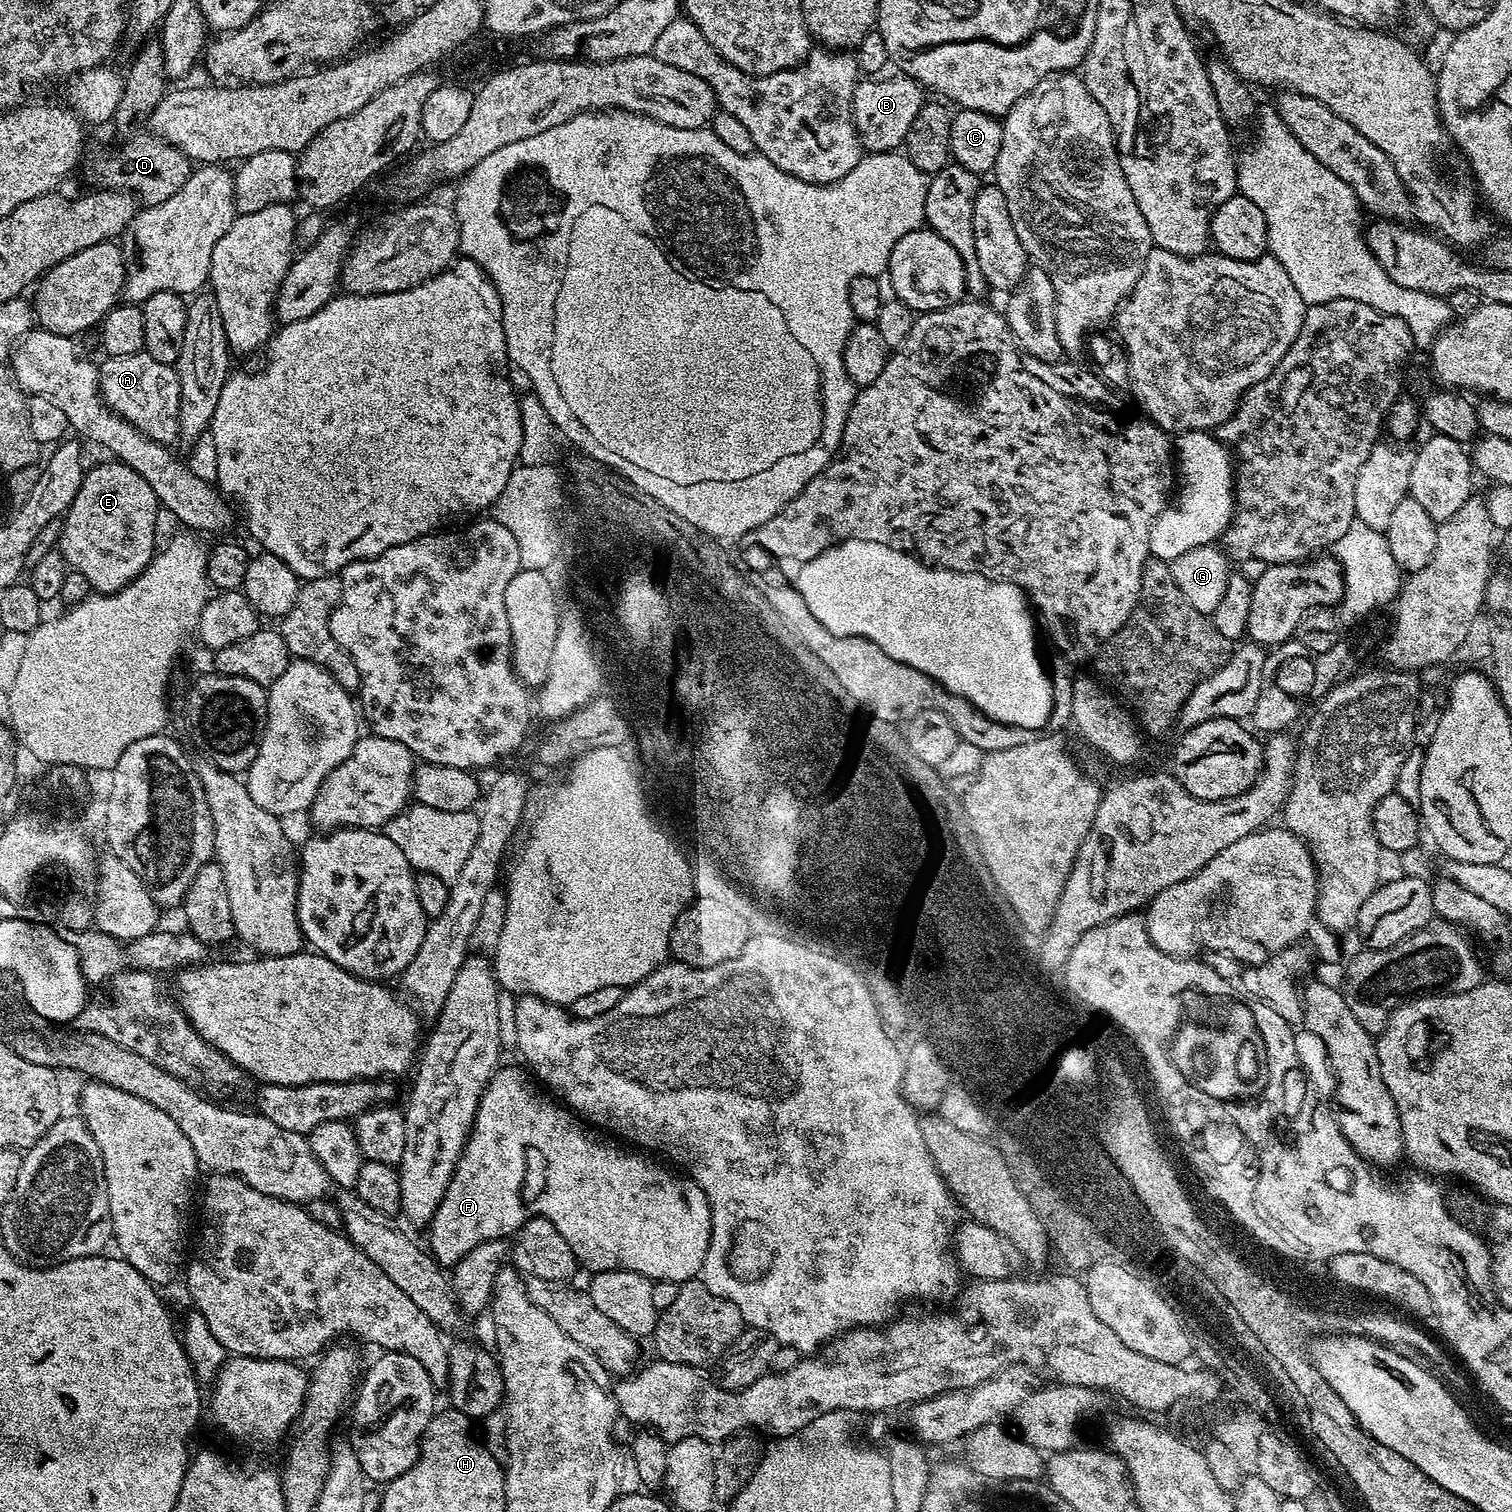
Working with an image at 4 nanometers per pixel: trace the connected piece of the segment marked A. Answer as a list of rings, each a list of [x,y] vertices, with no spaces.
[[[145,351],[125,356],[110,356],[103,362],[105,364],[99,365],[100,394],[108,407],[154,442],[175,445],[180,435],[178,426],[180,387],[175,367],[166,362],[157,362]]]

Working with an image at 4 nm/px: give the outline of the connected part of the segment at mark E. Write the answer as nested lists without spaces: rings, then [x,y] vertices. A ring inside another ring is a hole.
[[[101,462],[89,467],[84,473],[84,481],[78,490],[78,494],[74,498],[74,502],[69,506],[67,512],[62,517],[62,527],[60,530],[60,540],[58,551],[64,555],[64,561],[67,562],[69,569],[86,577],[86,582],[90,582],[93,593],[103,594],[105,592],[117,592],[122,590],[134,578],[138,578],[138,574],[142,574],[142,570],[146,570],[146,566],[152,561],[152,557],[158,551],[158,543],[156,544],[156,508],[158,509],[158,501],[154,490],[150,490],[150,482],[146,482],[146,478],[142,478],[142,474],[138,474],[130,466],[119,462]]]

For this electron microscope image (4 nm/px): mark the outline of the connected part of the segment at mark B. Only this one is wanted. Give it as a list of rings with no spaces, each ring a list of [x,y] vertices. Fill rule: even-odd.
[[[903,74],[887,76],[861,79],[854,90],[854,126],[860,135],[861,145],[868,152],[891,152],[899,149],[908,137],[914,118],[918,118],[918,110],[922,110],[926,103],[926,89],[914,78]],[[884,78],[885,80],[880,80]]]

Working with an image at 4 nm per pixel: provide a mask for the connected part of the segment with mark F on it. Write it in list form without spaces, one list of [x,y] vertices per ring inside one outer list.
[[[497,1067],[495,1074],[489,1078],[488,1085],[484,1088],[482,1098],[478,1102],[472,1130],[464,1144],[460,1160],[456,1164],[456,1169],[453,1171],[449,1185],[446,1186],[445,1196],[427,1225],[428,1244],[426,1243],[426,1248],[432,1259],[441,1268],[451,1270],[456,1267],[457,1262],[462,1257],[470,1254],[470,1250],[474,1250],[474,1246],[482,1246],[482,1242],[511,1237],[511,1232],[512,1235],[519,1233],[520,1228],[528,1219],[541,1216],[549,1219],[554,1224],[555,1229],[569,1242],[577,1261],[583,1267],[585,1264],[588,1270],[592,1272],[630,1270],[634,1274],[642,1274],[647,1280],[653,1282],[669,1280],[679,1285],[683,1284],[685,1280],[699,1277],[704,1267],[706,1250],[710,1246],[710,1234],[712,1233],[712,1211],[708,1205],[706,1194],[702,1194],[700,1187],[687,1175],[679,1174],[680,1176],[675,1176],[674,1173],[667,1172],[662,1165],[655,1164],[654,1161],[647,1160],[644,1156],[639,1156],[639,1154],[644,1155],[639,1151],[636,1151],[637,1153],[627,1152],[624,1148],[615,1148],[614,1145],[607,1144],[604,1140],[599,1140],[595,1136],[597,1133],[587,1123],[582,1122],[581,1117],[573,1114],[563,1103],[557,1102],[551,1095],[541,1091],[537,1081],[523,1067],[520,1067],[521,1069],[504,1067]]]

